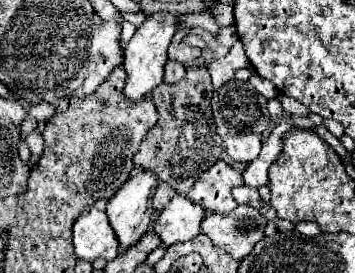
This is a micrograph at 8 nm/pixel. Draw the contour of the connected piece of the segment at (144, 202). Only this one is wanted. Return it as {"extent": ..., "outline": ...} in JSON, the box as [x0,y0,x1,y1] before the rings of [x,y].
{"extent":[106,170,158,250],"outline":[[[136,170],[122,190],[110,198],[106,214],[118,236],[120,250],[132,246],[148,232],[152,222],[152,204],[148,198],[154,196],[158,188],[158,176],[152,170]]]}

